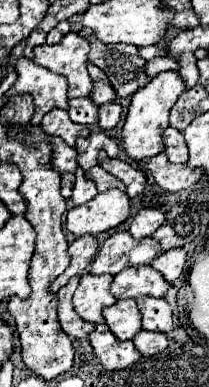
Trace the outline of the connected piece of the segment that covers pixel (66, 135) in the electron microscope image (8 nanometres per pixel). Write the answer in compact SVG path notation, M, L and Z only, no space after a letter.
M54 108L52 112L48 112L44 118L42 118L42 124L40 128L50 134L50 136L60 136L68 146L74 146L76 138L82 134L82 136L88 136L90 130L86 126L80 126L76 122L72 122L68 118L68 112L62 110L62 108Z

